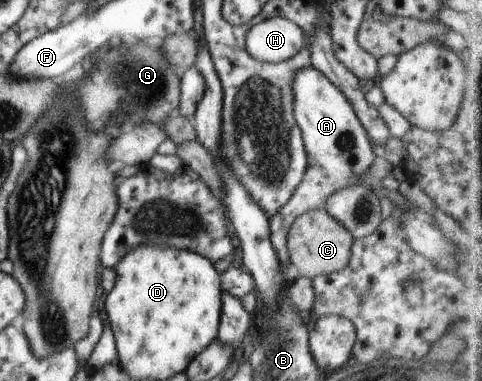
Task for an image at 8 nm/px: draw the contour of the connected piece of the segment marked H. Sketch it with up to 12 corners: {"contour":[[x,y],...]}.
{"contour":[[280,17],[252,26],[254,60],[286,61],[307,46],[302,28]]}

